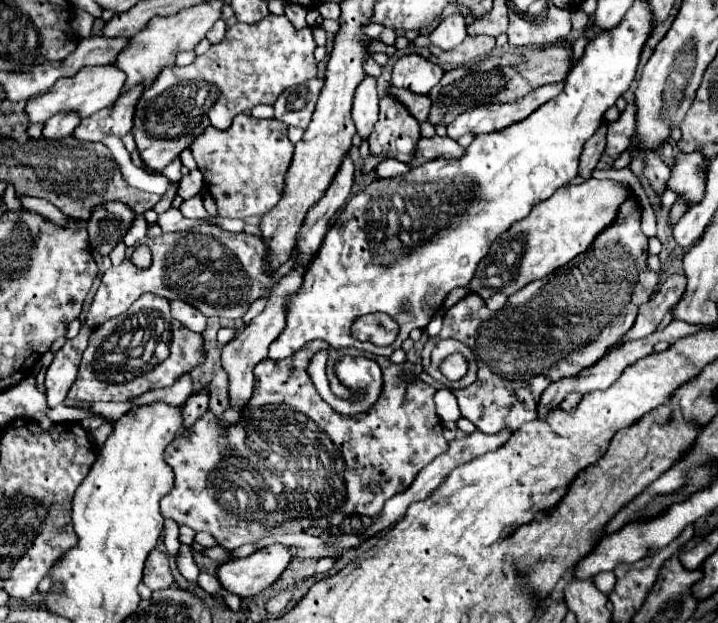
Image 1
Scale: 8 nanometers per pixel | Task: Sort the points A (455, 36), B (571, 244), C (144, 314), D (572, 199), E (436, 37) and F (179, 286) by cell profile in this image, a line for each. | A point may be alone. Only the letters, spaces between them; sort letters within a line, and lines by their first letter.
A E
B D
C
F

